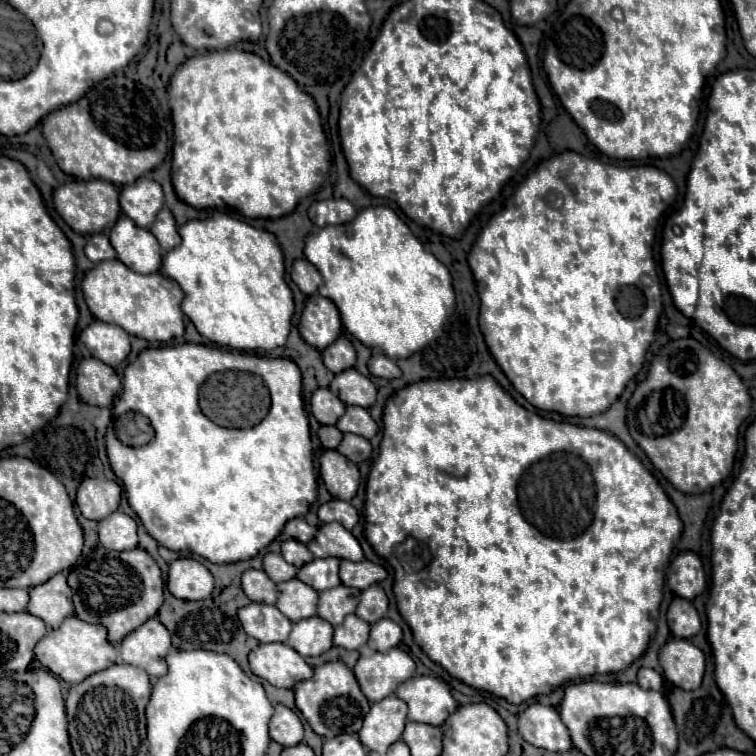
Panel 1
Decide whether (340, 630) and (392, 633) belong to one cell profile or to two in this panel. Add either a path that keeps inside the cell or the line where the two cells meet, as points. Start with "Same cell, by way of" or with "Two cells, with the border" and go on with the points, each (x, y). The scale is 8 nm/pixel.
Two cells, with the border (365, 647), (365, 645), (368, 643), (371, 624)

